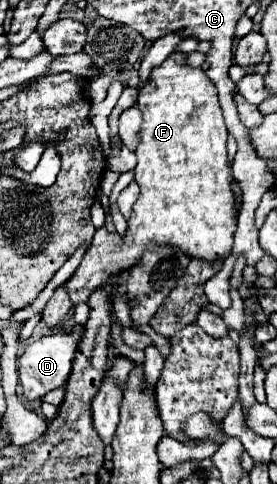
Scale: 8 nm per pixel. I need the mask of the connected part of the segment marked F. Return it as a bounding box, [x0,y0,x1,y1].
[65,53,239,305]

